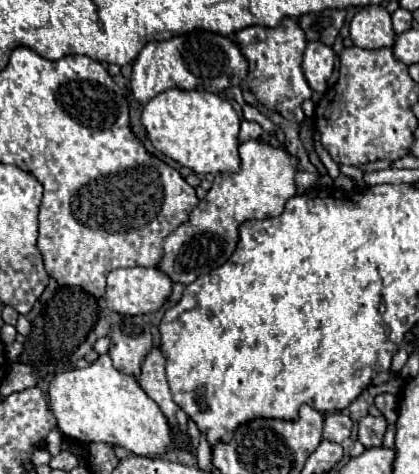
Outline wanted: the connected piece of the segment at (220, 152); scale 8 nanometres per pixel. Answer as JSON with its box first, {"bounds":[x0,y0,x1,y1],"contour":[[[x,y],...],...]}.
{"bounds":[141,88,241,174],"contour":[[[169,88],[143,106],[141,124],[147,130],[151,144],[161,154],[173,158],[197,174],[237,172],[239,168],[241,160],[237,152],[237,134],[241,120],[233,106],[213,92]]]}

